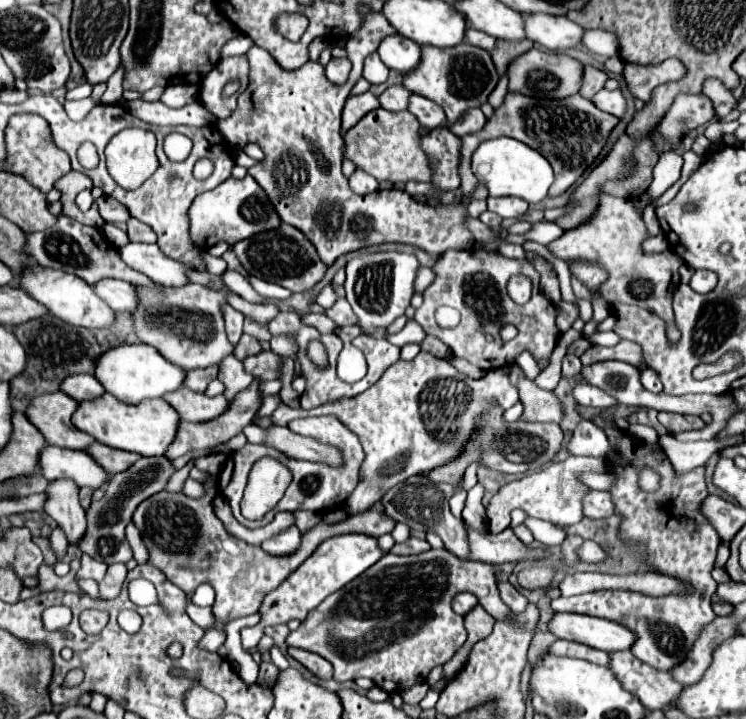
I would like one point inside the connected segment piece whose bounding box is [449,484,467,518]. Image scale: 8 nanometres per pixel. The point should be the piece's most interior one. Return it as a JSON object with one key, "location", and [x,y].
{"location":[457,502]}

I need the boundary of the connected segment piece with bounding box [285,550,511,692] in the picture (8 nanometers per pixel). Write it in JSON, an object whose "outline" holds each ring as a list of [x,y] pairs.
{"outline":[[[429,550],[429,552],[423,552],[423,554],[417,554],[417,556],[395,556],[395,554],[387,554],[383,556],[379,562],[375,562],[375,566],[371,566],[369,570],[365,570],[359,578],[355,578],[351,584],[343,586],[343,590],[337,590],[335,594],[331,594],[331,598],[327,598],[327,602],[323,602],[323,606],[311,610],[311,614],[307,616],[305,622],[301,622],[301,626],[291,632],[287,636],[287,646],[297,646],[297,648],[303,648],[303,650],[309,650],[309,652],[315,652],[319,656],[323,656],[325,660],[329,660],[333,664],[333,678],[337,682],[347,682],[347,680],[355,680],[355,678],[371,678],[381,690],[385,692],[401,692],[401,690],[407,690],[411,688],[413,684],[419,684],[419,682],[425,682],[427,674],[439,666],[439,664],[445,664],[461,646],[459,646],[459,634],[449,634],[449,628],[443,628],[443,620],[449,620],[449,602],[455,594],[459,592],[471,592],[475,594],[479,600],[481,600],[481,606],[485,606],[485,610],[489,610],[489,614],[493,614],[495,618],[507,618],[511,616],[511,610],[507,608],[507,604],[501,600],[499,596],[499,590],[497,590],[497,580],[493,576],[493,564],[485,564],[485,562],[473,562],[473,560],[461,560],[457,558],[455,554],[447,552],[447,550]]]}

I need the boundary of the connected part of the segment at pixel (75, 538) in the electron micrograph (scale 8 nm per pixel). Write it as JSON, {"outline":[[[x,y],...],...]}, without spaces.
{"outline":[[[69,478],[49,482],[45,490],[45,512],[65,530],[71,544],[77,544],[87,528],[85,510],[81,508],[77,494],[77,484]]]}

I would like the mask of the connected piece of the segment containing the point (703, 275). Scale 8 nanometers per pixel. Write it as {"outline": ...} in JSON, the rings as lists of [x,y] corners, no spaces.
{"outline":[[[695,270],[689,286],[699,294],[707,294],[717,286],[717,274],[711,270]]]}

